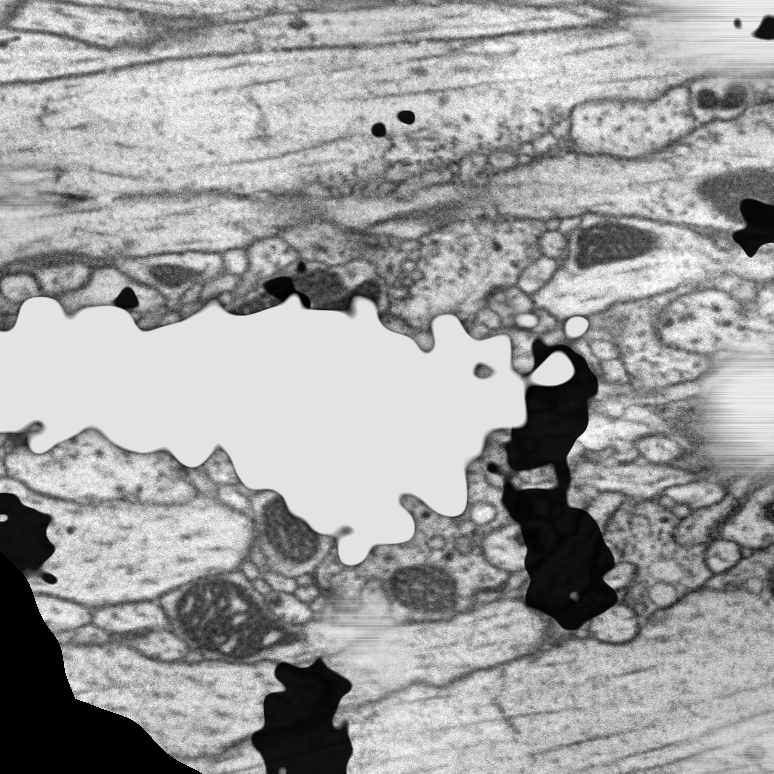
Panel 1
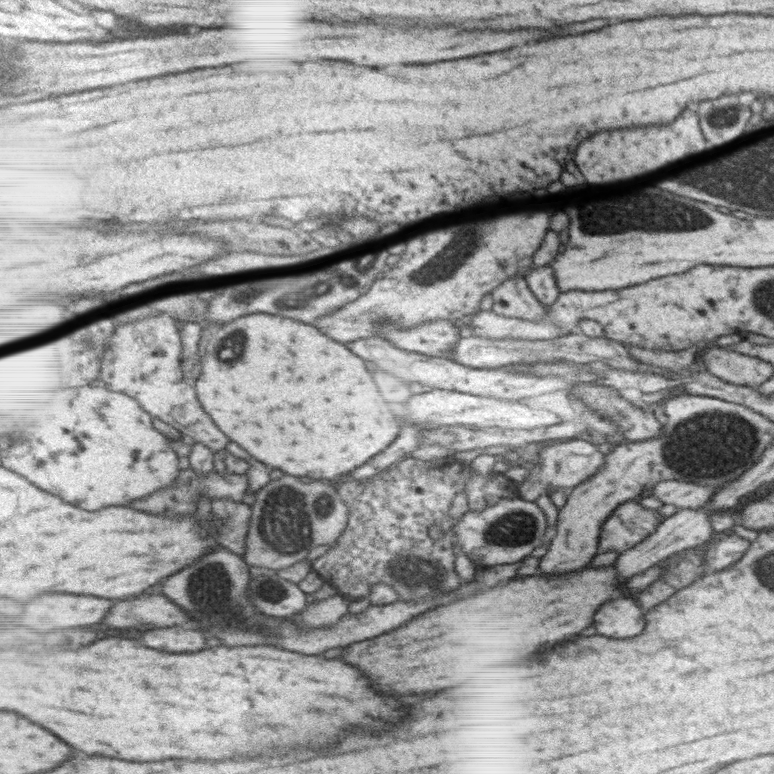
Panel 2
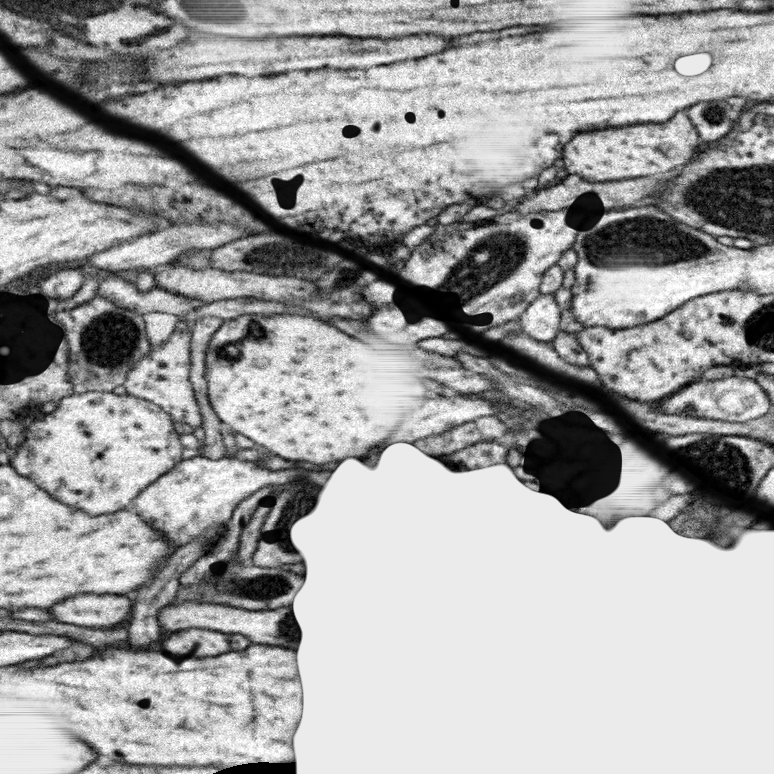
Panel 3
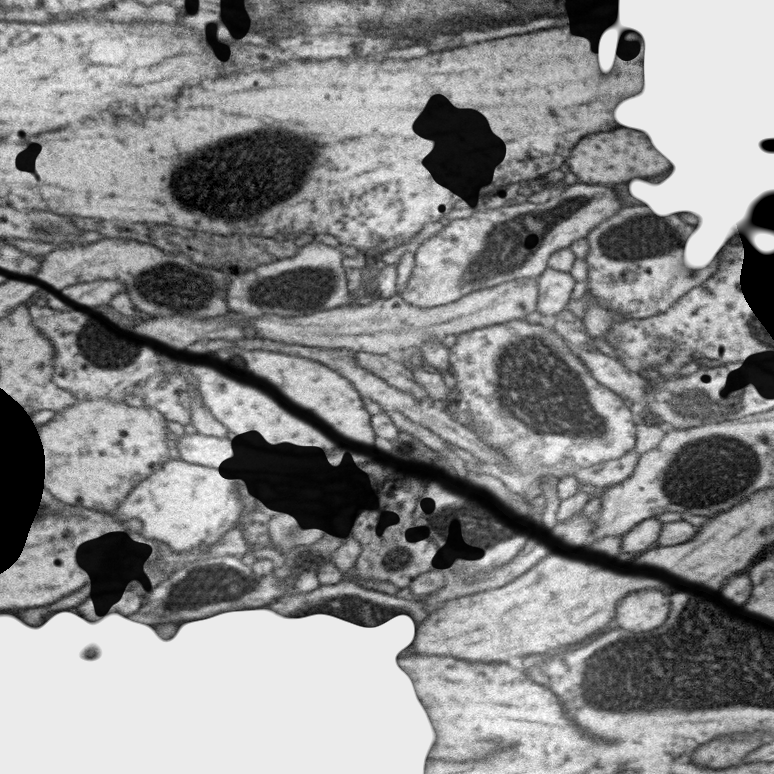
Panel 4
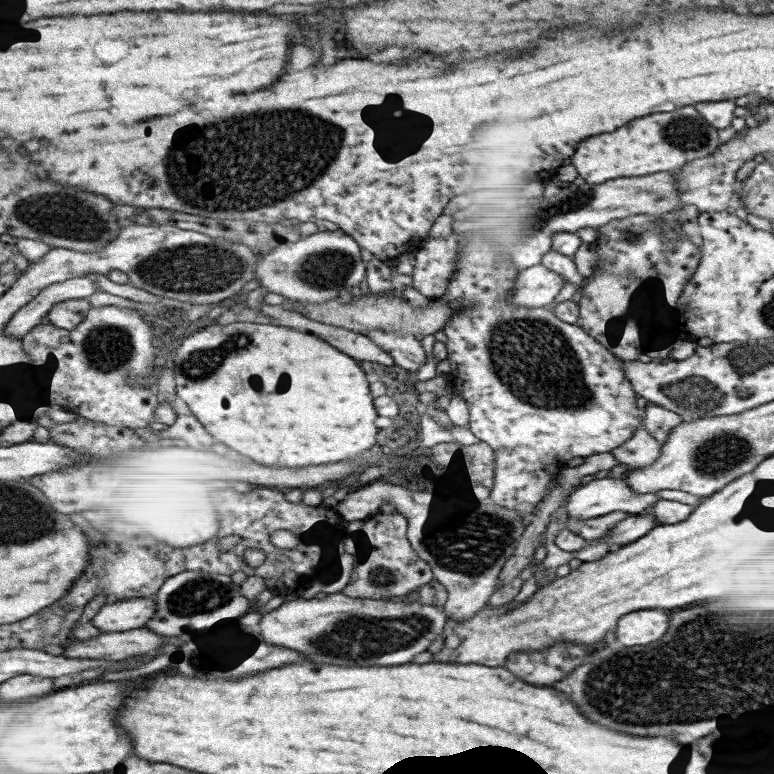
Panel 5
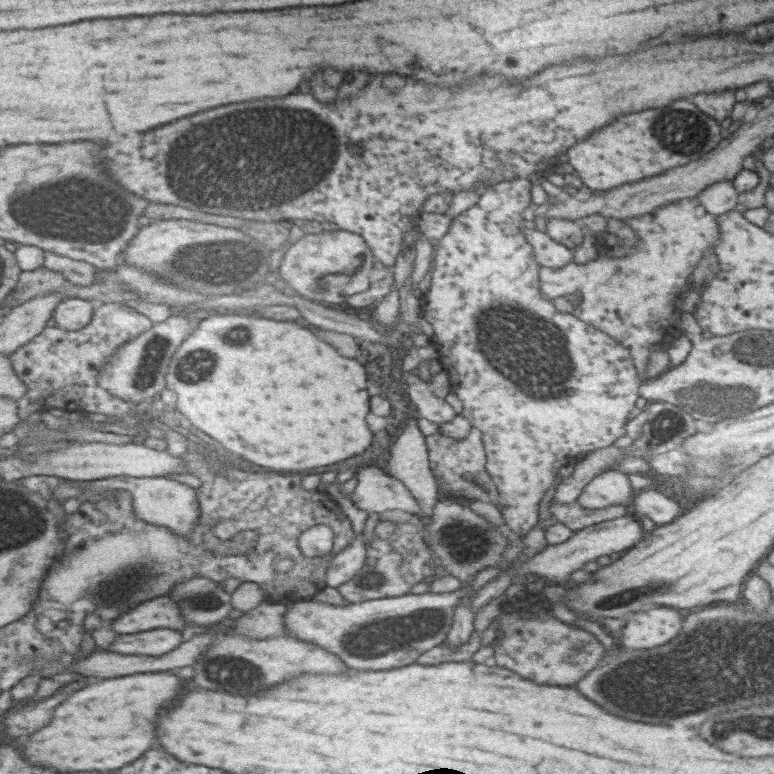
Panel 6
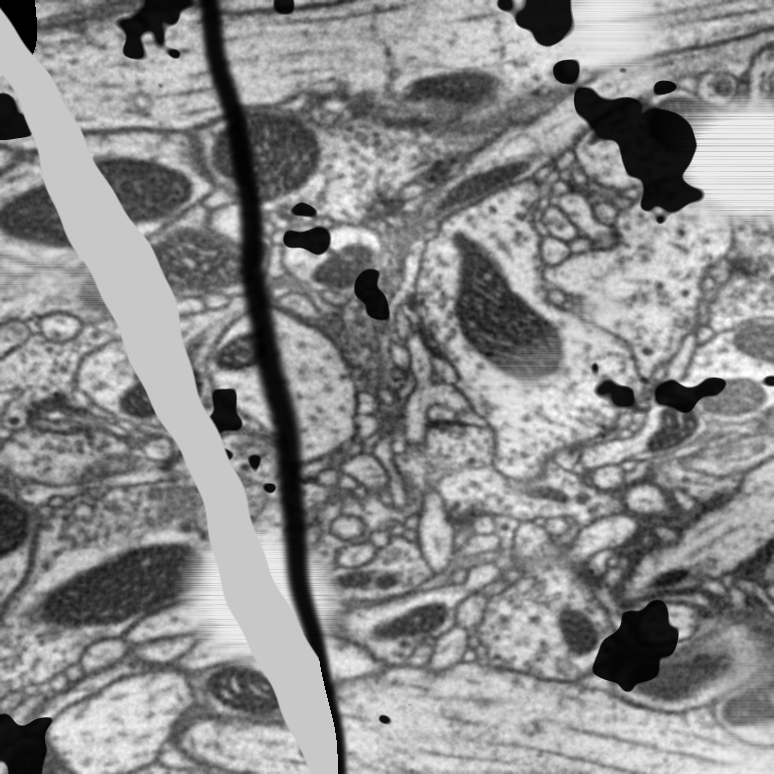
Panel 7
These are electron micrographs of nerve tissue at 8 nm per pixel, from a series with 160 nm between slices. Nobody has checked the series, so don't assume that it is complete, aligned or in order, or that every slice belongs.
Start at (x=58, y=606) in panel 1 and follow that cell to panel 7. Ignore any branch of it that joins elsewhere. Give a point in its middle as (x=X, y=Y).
(x=184, y=619)

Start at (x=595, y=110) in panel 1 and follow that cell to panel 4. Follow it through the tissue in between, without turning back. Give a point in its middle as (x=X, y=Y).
(x=643, y=151)

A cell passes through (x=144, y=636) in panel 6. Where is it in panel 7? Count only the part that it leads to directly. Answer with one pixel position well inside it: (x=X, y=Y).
(x=163, y=650)

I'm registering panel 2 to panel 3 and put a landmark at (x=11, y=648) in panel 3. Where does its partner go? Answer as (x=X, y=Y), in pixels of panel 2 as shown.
(x=6, y=645)

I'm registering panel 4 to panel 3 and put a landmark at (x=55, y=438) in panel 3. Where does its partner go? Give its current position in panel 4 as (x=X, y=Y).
(x=54, y=436)

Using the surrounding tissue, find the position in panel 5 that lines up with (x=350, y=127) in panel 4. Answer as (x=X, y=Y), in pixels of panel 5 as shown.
(x=353, y=119)

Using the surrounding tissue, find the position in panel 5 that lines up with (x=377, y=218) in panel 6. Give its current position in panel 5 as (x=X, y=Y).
(x=377, y=218)

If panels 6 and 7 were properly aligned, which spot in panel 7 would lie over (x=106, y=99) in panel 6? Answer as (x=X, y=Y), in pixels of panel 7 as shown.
(x=140, y=89)

